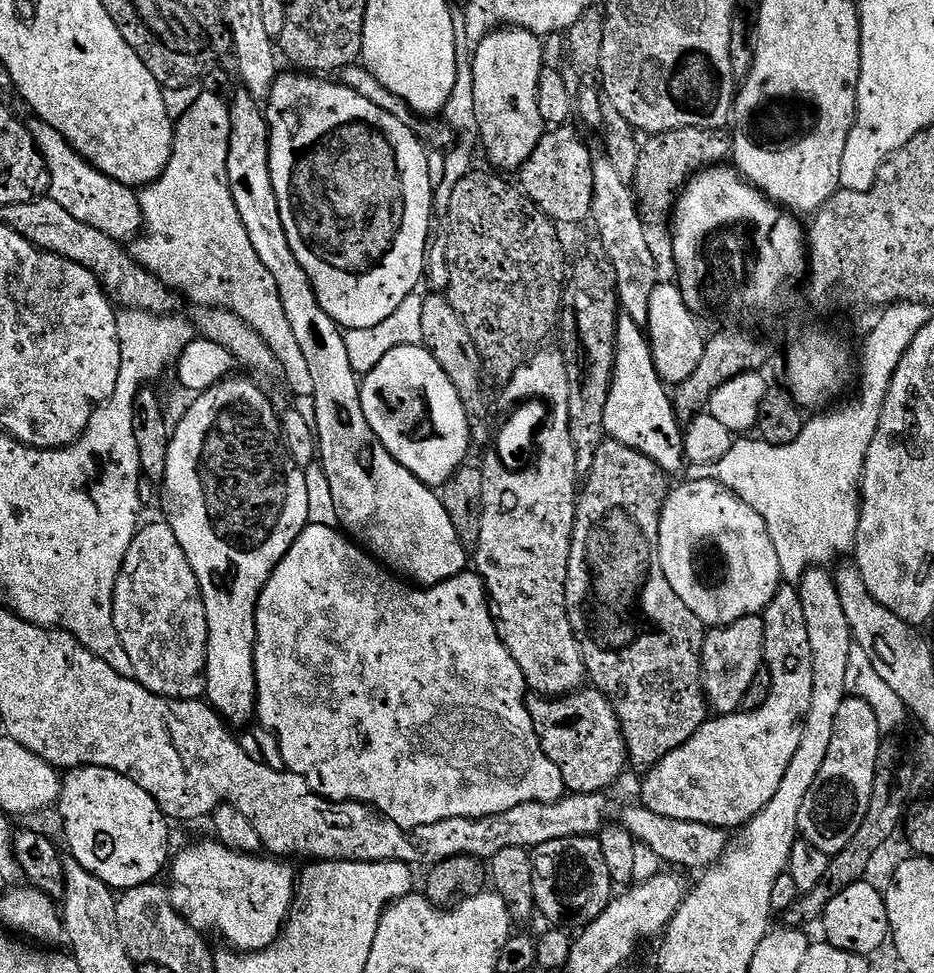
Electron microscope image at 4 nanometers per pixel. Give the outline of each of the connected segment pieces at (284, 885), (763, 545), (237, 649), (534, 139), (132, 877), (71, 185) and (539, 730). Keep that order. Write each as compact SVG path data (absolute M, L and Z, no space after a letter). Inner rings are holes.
M209 838L171 857L170 903L197 933L217 932L229 949L241 954L261 952L280 935L294 908L298 872L288 864L264 854L235 852Z
M688 480L669 491L664 500L664 509L660 512L660 533L658 534L658 554L662 574L666 574L666 582L670 582L670 590L686 602L686 606L709 629L721 628L730 622L738 622L738 618L758 616L765 606L774 598L774 594L782 586L778 554L774 551L774 542L770 542L770 534L766 530L766 522L762 522L762 514L758 510L750 510L742 498L738 498L727 488L713 480ZM703 544L713 544L724 559L724 581L711 588L700 581L696 573L696 551Z
M225 378L210 390L199 393L196 400L184 412L181 418L170 432L168 441L168 453L166 454L166 466L164 467L164 512L166 523L170 530L174 530L174 538L178 538L178 546L186 554L194 574L198 578L200 593L204 599L204 609L208 619L208 671L206 673L206 700L211 704L221 717L229 725L244 724L253 719L256 711L256 667L254 666L254 654L256 653L256 603L266 586L266 582L272 576L272 571L282 562L282 558L292 549L292 543L302 534L302 530L309 525L308 515L310 505L306 495L306 478L304 469L296 465L292 459L292 453L288 451L282 435L282 416L272 405L272 400L252 380L232 380Z
M500 26L489 32L479 44L475 45L473 52L476 53L473 54L472 61L470 61L470 67L472 69L472 89L474 90L474 114L476 115L478 130L480 131L478 140L482 145L482 152L484 148L485 154L492 159L493 166L491 165L491 167L493 169L504 170L500 168L512 168L512 170L519 170L520 167L528 161L530 154L536 149L536 143L540 141L540 137L543 136L546 131L546 125L542 114L538 114L538 78L540 77L540 71L546 67L544 48L540 44L543 44L541 37L536 36L533 32L527 32L524 28Z
M73 768L63 777L60 785L59 808L70 856L112 890L127 890L151 884L163 868L165 871L170 860L170 824L157 800L150 798L150 794L146 794L138 782L105 768Z
M32 118L32 121L27 121L26 127L36 144L36 151L44 159L48 184L52 188L50 198L58 202L62 210L67 210L73 218L78 218L78 222L94 226L94 230L102 230L102 234L117 242L132 242L141 235L144 215L140 212L139 195L133 189L102 174L92 164L87 164L68 145L66 138L62 138L62 134L58 134L58 130L54 130L54 126L46 121Z
M584 686L566 696L545 698L532 694L526 700L528 713L534 722L538 742L558 766L565 789L572 794L600 794L624 772L628 748L612 703L595 686Z

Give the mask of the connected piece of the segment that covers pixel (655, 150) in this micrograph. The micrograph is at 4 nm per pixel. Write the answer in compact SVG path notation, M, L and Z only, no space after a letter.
M682 128L679 132L658 132L645 140L630 188L636 197L640 216L648 226L667 225L672 209L690 177L705 166L723 165L732 154L731 135L719 128Z

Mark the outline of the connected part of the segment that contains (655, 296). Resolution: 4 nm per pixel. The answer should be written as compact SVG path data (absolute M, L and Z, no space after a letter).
M657 284L650 294L650 314L646 325L648 344L652 347L654 366L661 380L668 386L679 386L698 370L698 362L702 362L702 350L706 336L696 326L697 319L693 316L681 298L677 285Z

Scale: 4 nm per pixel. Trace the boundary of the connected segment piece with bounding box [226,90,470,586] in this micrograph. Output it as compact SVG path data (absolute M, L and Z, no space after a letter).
M243 90L237 92L230 100L230 150L226 158L230 194L234 198L234 206L238 206L238 218L242 218L242 226L246 226L250 246L254 246L258 258L262 258L262 266L270 270L270 278L274 278L274 286L278 288L282 300L282 310L286 310L286 322L290 322L290 330L302 350L302 358L306 358L306 367L310 369L310 382L314 382L310 403L316 407L314 431L318 463L326 474L326 482L330 482L334 506L340 519L339 527L365 552L375 556L385 568L399 574L405 581L416 586L446 582L469 567L469 549L464 548L458 534L454 534L454 522L450 522L450 514L446 514L446 506L442 506L439 495L417 476L410 474L406 466L398 463L386 446L382 446L374 430L370 430L370 422L366 422L366 414L362 414L361 381L354 366L350 366L344 332L316 300L316 291L312 289L306 270L302 270L298 258L294 258L294 250L290 250L290 242L282 226L274 182L270 178L268 118L265 109L250 93Z

